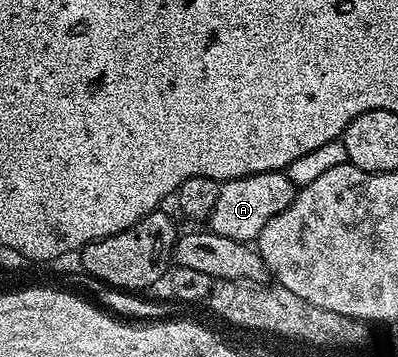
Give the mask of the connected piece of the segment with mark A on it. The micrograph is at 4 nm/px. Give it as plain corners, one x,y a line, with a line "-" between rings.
283,171
258,173
222,182
217,203
209,218
210,232
225,235
225,239
254,242
261,227
265,227
265,223
269,223
273,215
281,215
281,211
285,211
285,207
289,207
289,203
295,201
296,192
296,182

